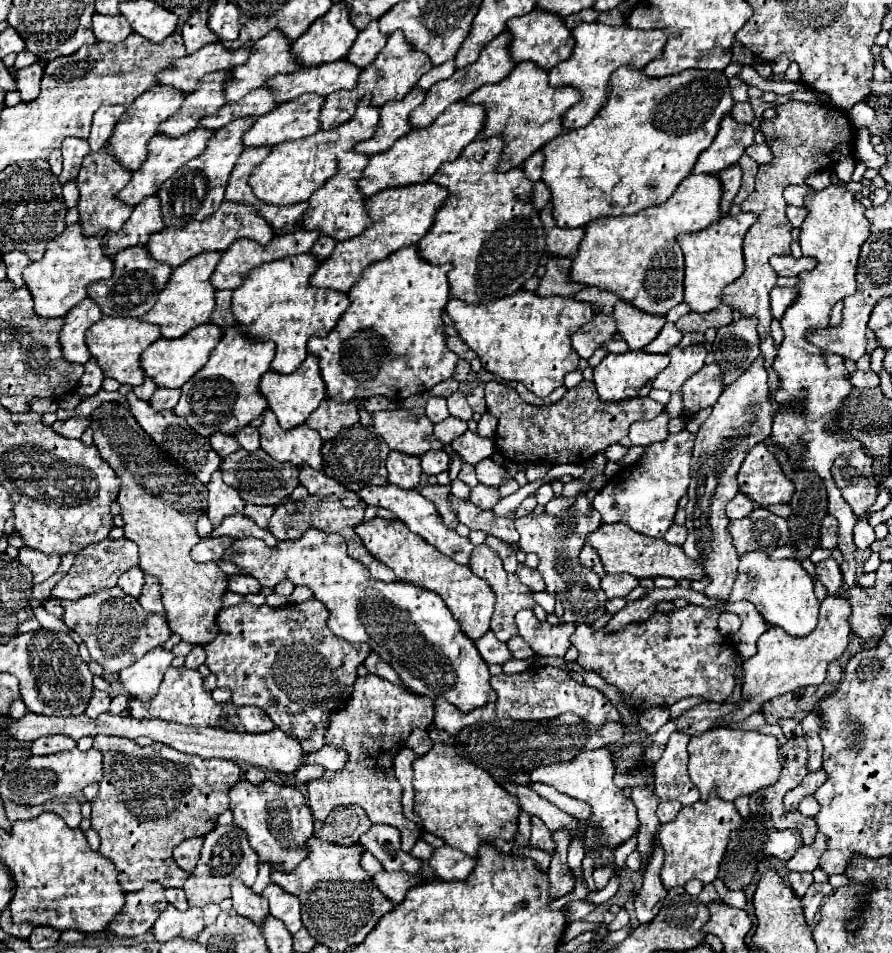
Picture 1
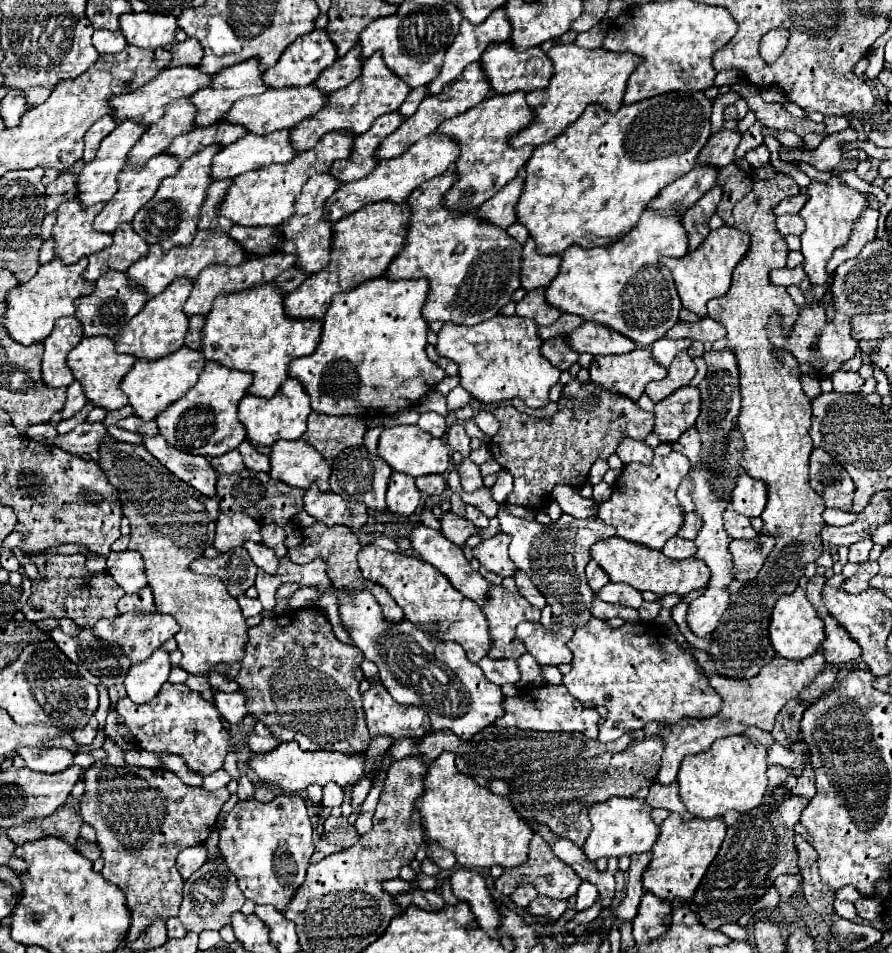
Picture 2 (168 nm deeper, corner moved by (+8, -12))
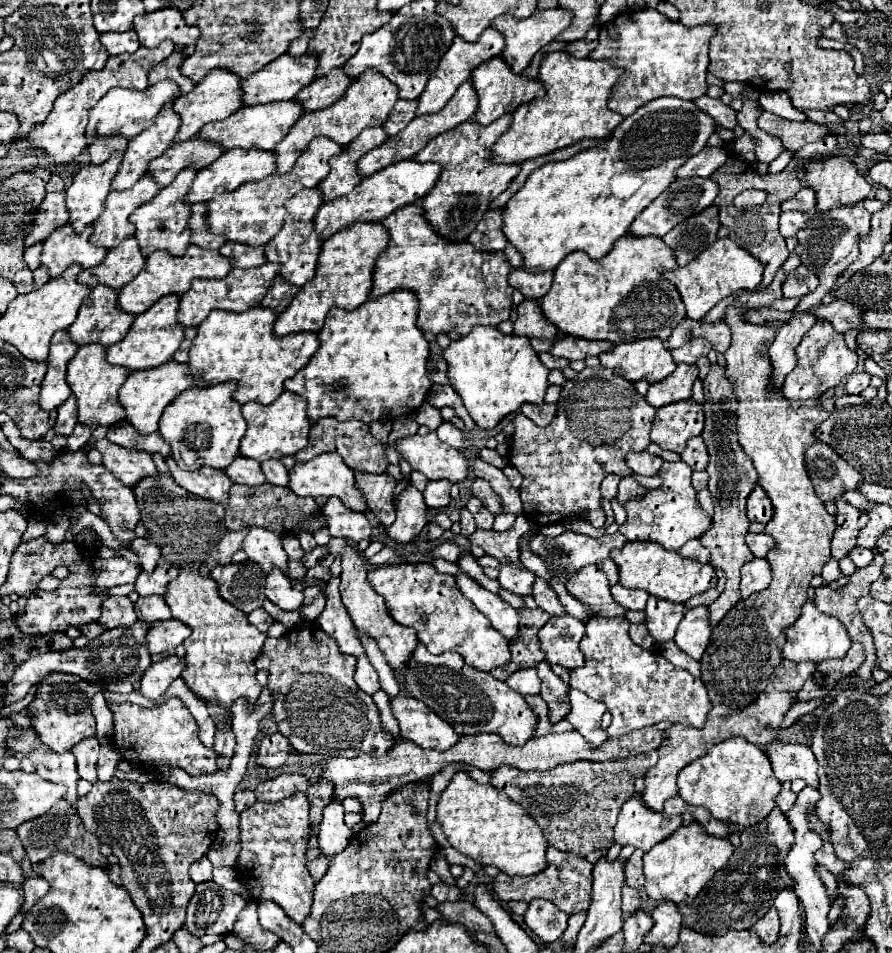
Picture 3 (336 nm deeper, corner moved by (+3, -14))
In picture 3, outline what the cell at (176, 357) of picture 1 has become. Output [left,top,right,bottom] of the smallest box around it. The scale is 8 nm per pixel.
[121,360,193,434]

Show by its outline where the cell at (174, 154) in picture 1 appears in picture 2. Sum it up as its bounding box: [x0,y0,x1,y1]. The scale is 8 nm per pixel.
[94,154,180,234]

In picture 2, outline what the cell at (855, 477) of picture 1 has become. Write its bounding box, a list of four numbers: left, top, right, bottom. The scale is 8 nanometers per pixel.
[810,448,854,510]

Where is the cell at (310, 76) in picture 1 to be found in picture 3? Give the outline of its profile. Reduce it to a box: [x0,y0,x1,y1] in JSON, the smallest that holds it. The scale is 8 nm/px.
[199,100,305,150]

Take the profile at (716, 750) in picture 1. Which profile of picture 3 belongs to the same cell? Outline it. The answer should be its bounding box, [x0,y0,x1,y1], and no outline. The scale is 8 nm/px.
[677,736,781,828]

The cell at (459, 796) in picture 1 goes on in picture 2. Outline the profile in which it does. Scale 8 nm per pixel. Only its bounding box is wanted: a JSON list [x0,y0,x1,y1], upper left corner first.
[416,754,532,868]

